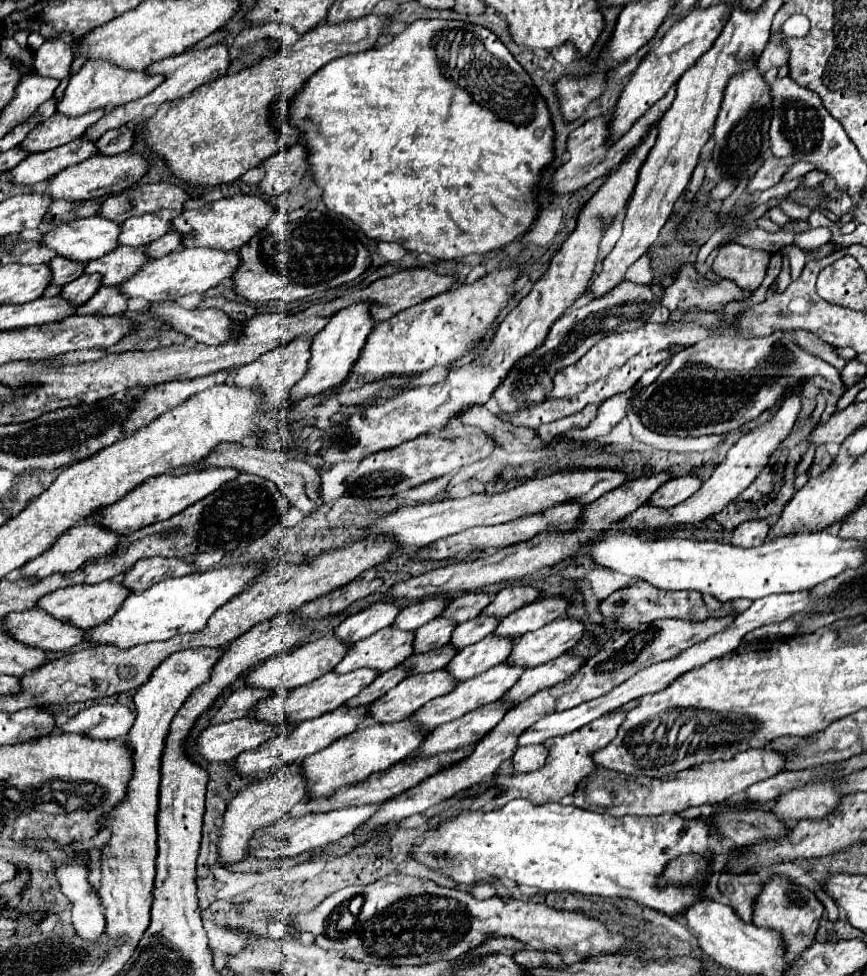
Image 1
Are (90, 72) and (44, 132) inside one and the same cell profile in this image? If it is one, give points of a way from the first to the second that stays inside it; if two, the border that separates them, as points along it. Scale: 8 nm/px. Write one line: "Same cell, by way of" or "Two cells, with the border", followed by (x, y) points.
Two cells, with the border (57, 112), (61, 115), (78, 117), (81, 115), (89, 114), (91, 111), (105, 111)

